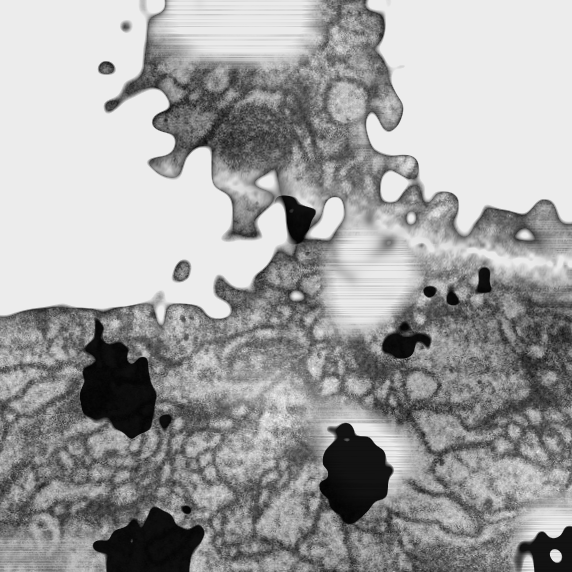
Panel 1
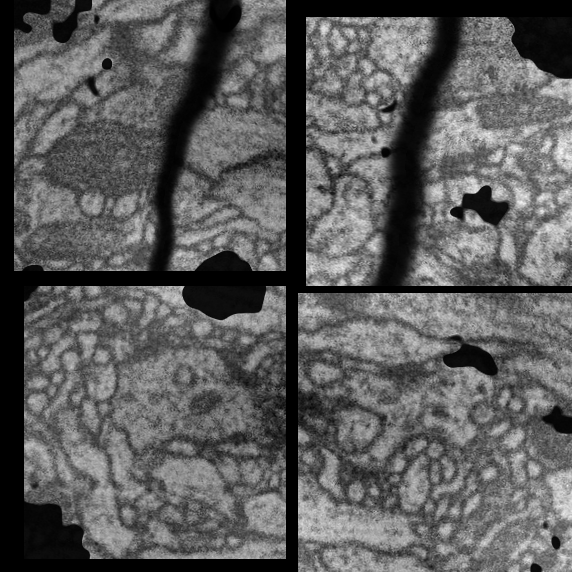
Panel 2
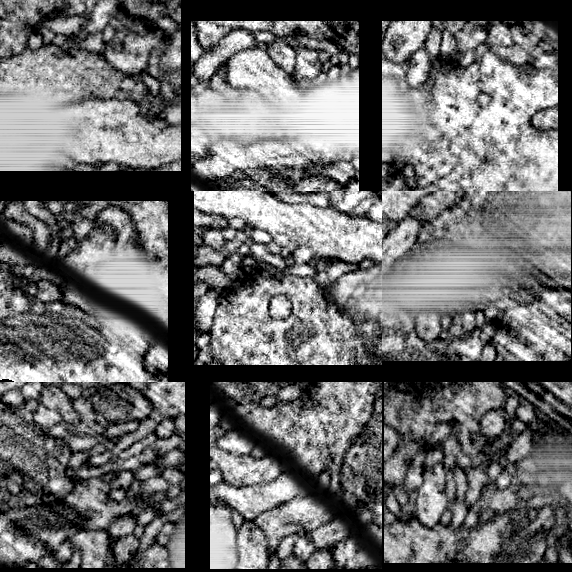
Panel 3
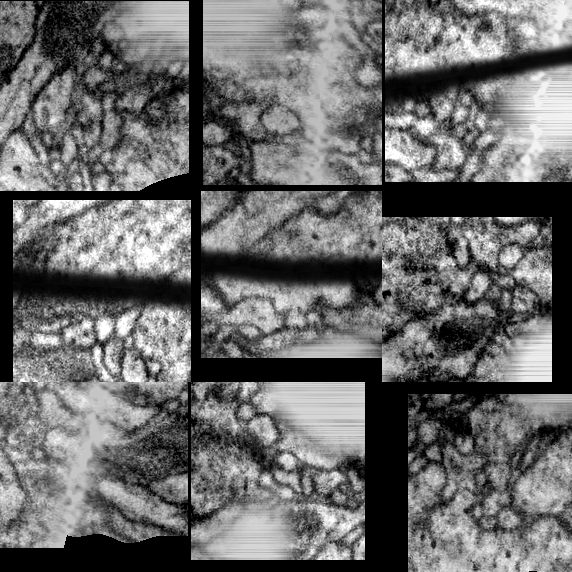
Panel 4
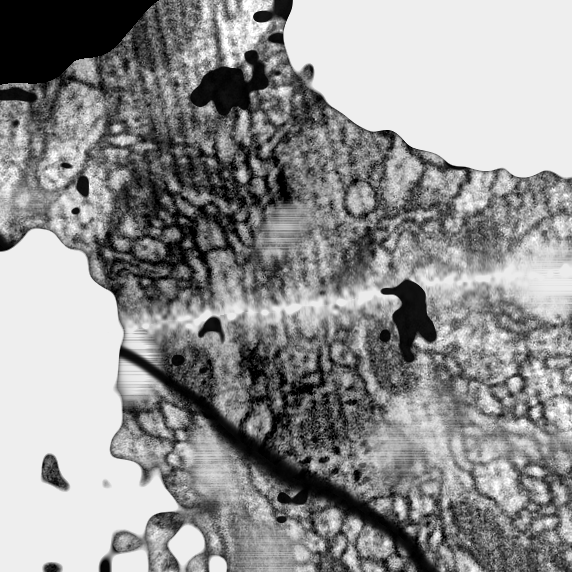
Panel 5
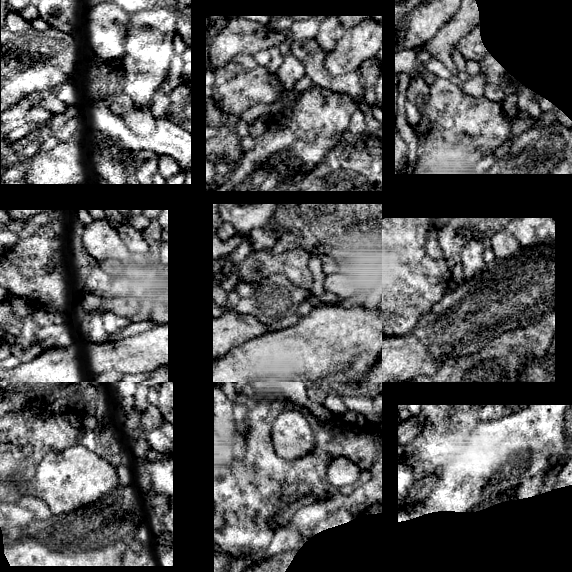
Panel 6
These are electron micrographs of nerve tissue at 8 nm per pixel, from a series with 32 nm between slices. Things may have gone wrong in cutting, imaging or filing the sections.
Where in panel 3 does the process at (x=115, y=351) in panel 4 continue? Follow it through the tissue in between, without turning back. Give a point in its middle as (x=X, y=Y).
(x=463, y=324)

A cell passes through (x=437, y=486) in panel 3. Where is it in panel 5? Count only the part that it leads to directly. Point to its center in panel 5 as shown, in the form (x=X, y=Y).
(x=147, y=248)

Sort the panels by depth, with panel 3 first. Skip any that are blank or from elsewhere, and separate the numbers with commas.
3, 2, 6, 1, 5, 4

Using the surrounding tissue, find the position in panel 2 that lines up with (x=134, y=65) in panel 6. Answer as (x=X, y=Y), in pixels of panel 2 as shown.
(x=571, y=246)

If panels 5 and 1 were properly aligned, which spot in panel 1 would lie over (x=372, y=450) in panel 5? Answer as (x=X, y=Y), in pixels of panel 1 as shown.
(x=182, y=324)

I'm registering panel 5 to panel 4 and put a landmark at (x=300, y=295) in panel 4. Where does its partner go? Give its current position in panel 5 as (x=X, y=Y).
(x=237, y=389)

